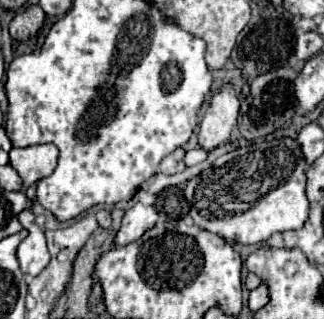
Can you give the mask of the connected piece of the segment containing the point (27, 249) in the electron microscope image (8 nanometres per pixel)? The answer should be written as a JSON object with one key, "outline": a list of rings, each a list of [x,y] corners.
{"outline":[[[30,210],[20,212],[18,220],[30,232],[26,236],[26,240],[18,248],[20,268],[28,276],[38,276],[50,262],[50,254],[48,254],[48,248],[46,248],[44,232],[34,224],[34,214]]]}

